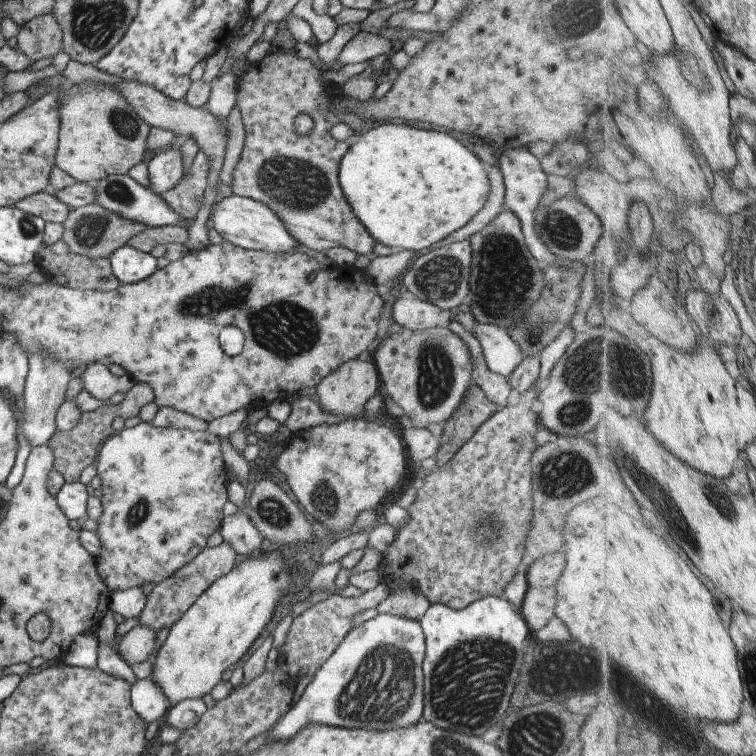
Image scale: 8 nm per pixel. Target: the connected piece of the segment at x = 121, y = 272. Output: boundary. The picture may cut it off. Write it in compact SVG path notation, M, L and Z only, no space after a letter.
M123 244L107 256L113 276L121 283L136 283L151 276L157 262L150 253L144 253Z

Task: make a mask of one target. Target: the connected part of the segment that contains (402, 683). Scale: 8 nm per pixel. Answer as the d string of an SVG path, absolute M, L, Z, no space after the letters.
M377 613L373 618L353 625L341 639L338 647L327 657L327 660L317 669L313 678L303 689L299 700L275 722L273 730L267 735L270 743L284 743L292 739L301 727L307 723L337 726L341 728L399 728L411 726L421 718L421 700L423 675L421 658L423 658L424 636L420 622L389 613Z

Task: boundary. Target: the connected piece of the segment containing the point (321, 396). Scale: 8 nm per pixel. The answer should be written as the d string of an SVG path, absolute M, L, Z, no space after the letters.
M358 358L340 364L315 385L315 396L322 410L341 418L367 417L368 413L363 410L363 404L378 391L380 380L373 362L361 361Z

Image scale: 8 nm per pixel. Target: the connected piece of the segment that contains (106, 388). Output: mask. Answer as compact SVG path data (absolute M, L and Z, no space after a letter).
M93 363L87 366L79 376L82 389L97 400L107 401L112 394L126 393L133 386L133 379L123 373L116 377L102 364Z

